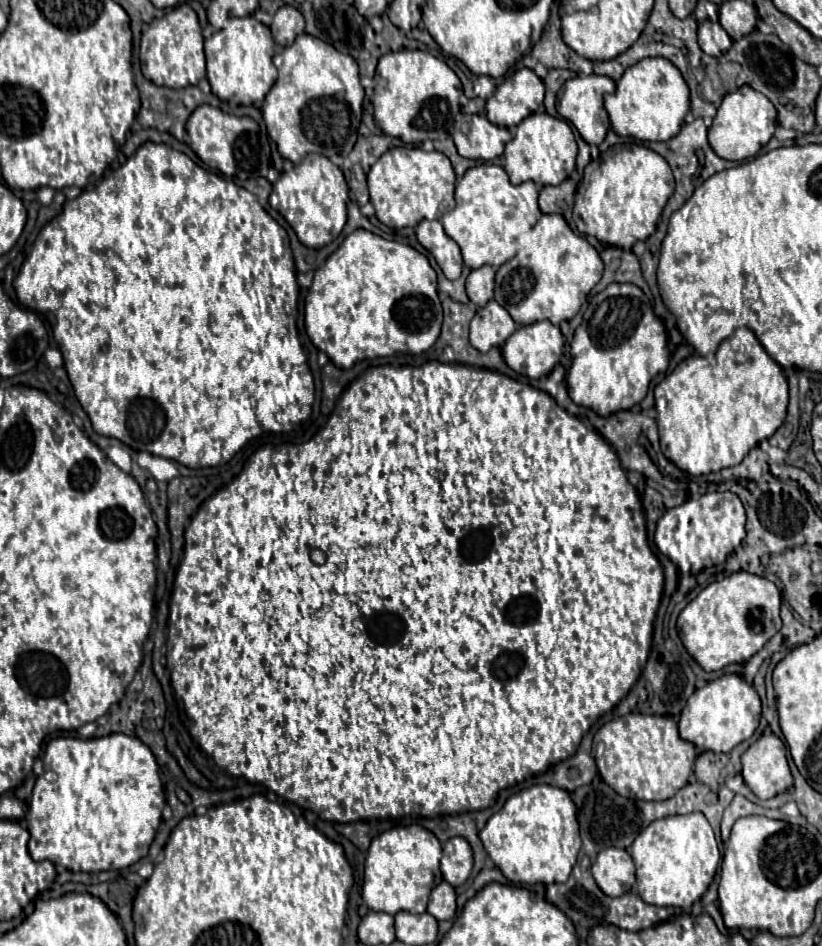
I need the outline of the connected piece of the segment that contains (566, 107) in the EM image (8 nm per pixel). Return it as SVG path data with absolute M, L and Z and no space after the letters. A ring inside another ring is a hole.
M579 75L573 77L571 81L567 81L559 93L559 101L557 101L557 111L563 119L571 121L579 135L589 143L589 145L599 145L603 143L607 131L609 131L609 115L603 107L603 97L607 93L615 91L615 81L603 75Z

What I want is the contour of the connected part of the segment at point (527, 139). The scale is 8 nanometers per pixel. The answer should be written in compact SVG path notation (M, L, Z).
M533 113L517 125L515 137L505 145L505 171L511 181L533 181L539 185L559 185L575 169L577 143L567 121L547 113Z

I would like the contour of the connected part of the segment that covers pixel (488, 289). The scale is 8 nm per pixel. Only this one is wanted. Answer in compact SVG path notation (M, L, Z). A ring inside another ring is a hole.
M483 265L479 269L473 269L467 277L467 295L477 305L483 307L487 301L493 299L493 283L495 283L495 269L489 265Z

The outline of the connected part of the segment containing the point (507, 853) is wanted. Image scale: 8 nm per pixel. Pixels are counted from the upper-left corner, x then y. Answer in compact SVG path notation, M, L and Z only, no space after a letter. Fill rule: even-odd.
M533 785L529 789L523 789L515 795L511 795L503 809L497 811L483 831L479 833L483 847L491 861L501 869L501 873L513 881L513 883L563 883L571 875L571 869L577 861L579 849L581 849L581 837L579 837L579 823L575 815L575 805L571 801L571 795L565 789L553 787L553 785Z

